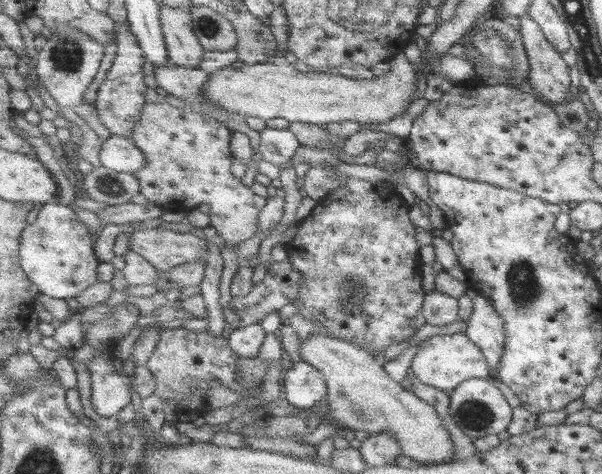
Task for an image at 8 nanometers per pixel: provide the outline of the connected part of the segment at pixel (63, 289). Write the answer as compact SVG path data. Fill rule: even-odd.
M59 201L50 202L42 206L36 221L21 235L21 267L39 286L40 293L65 300L76 298L85 288L97 284L100 263L94 250L95 242L81 217L81 212L75 212Z

